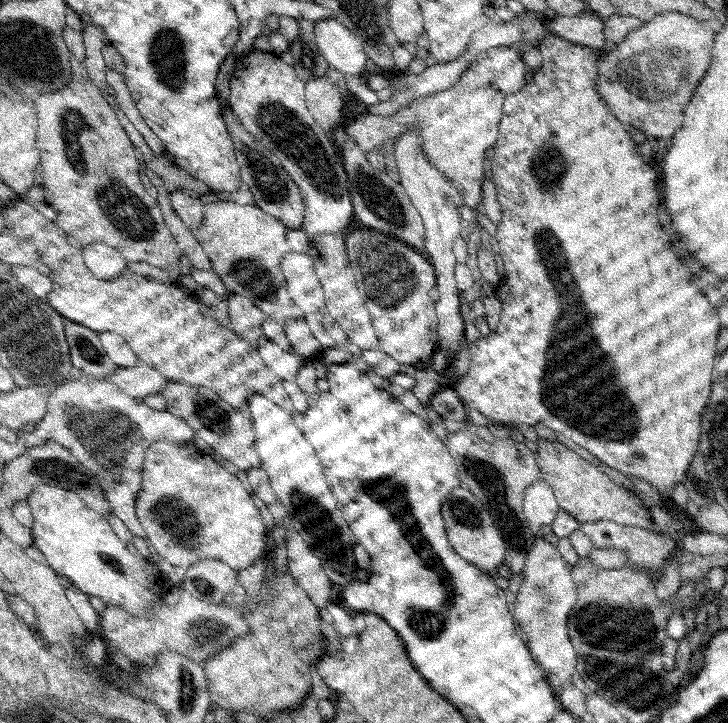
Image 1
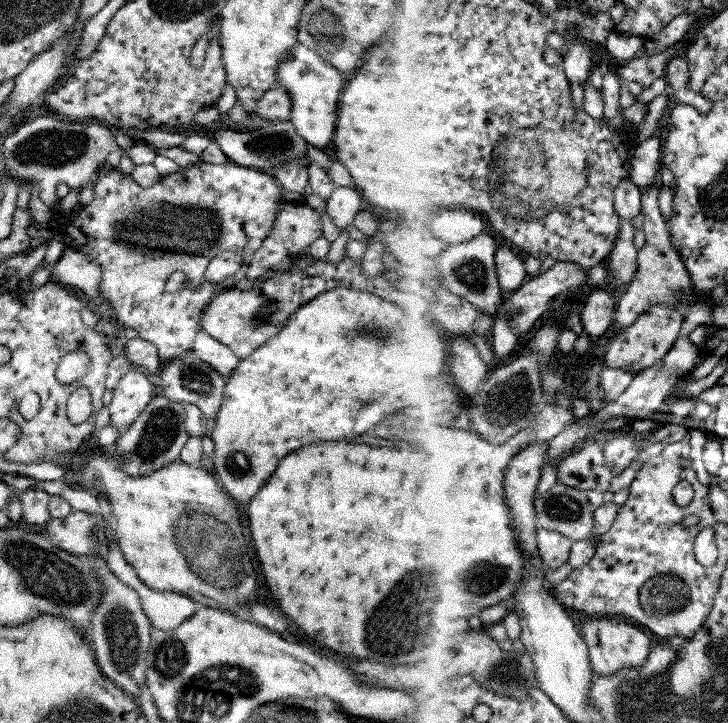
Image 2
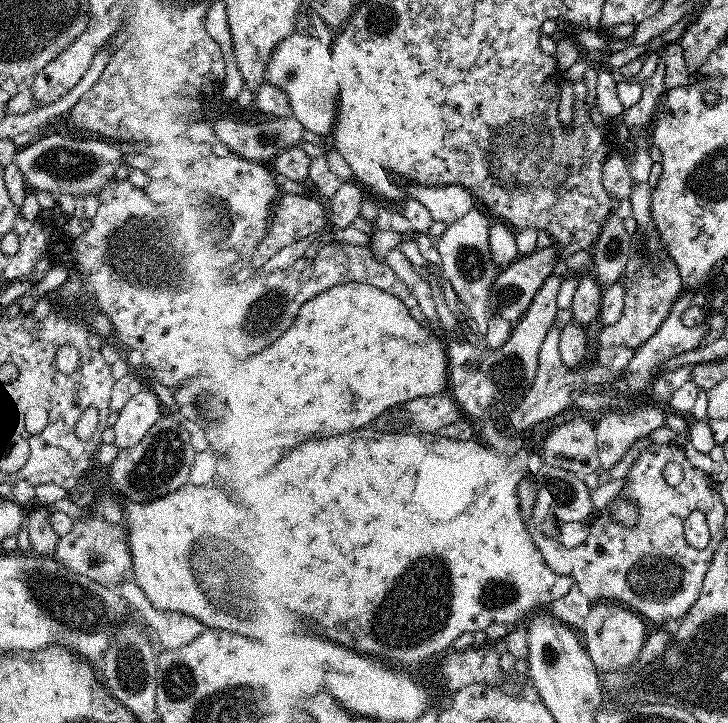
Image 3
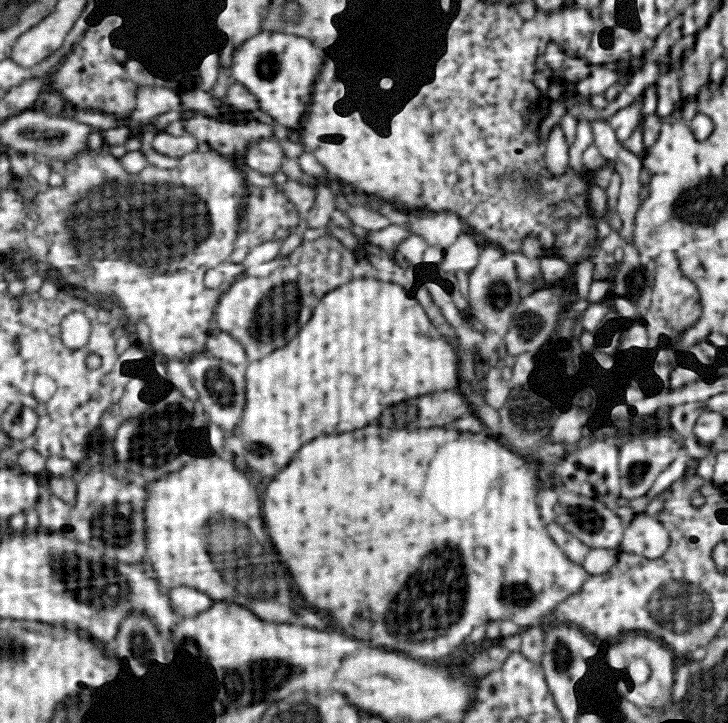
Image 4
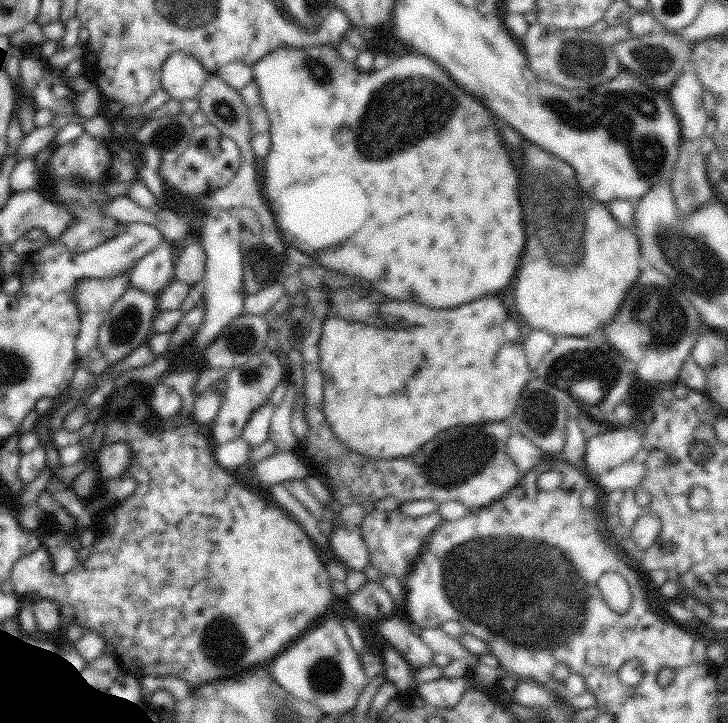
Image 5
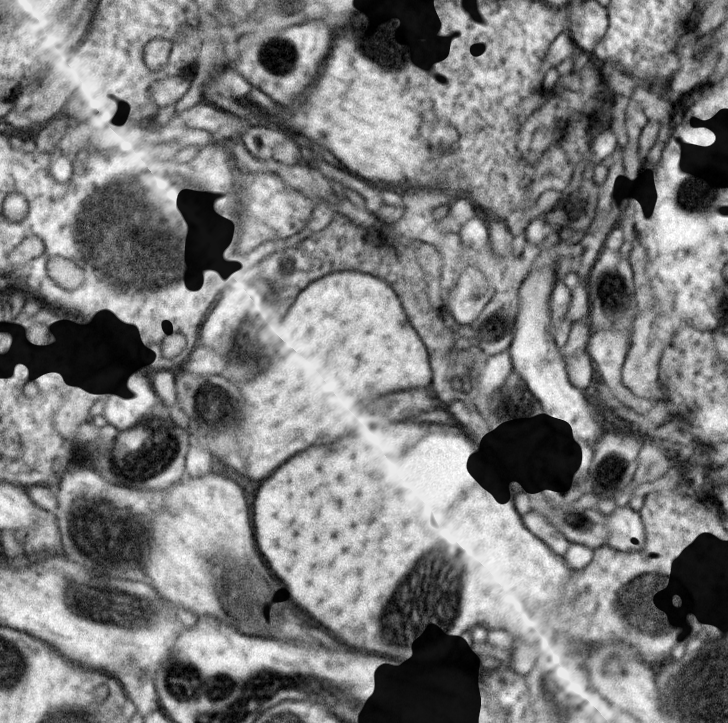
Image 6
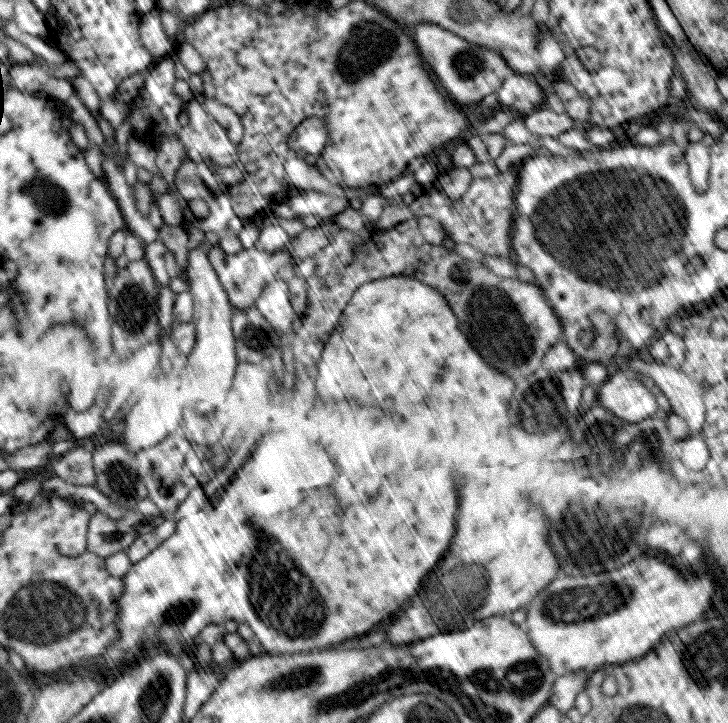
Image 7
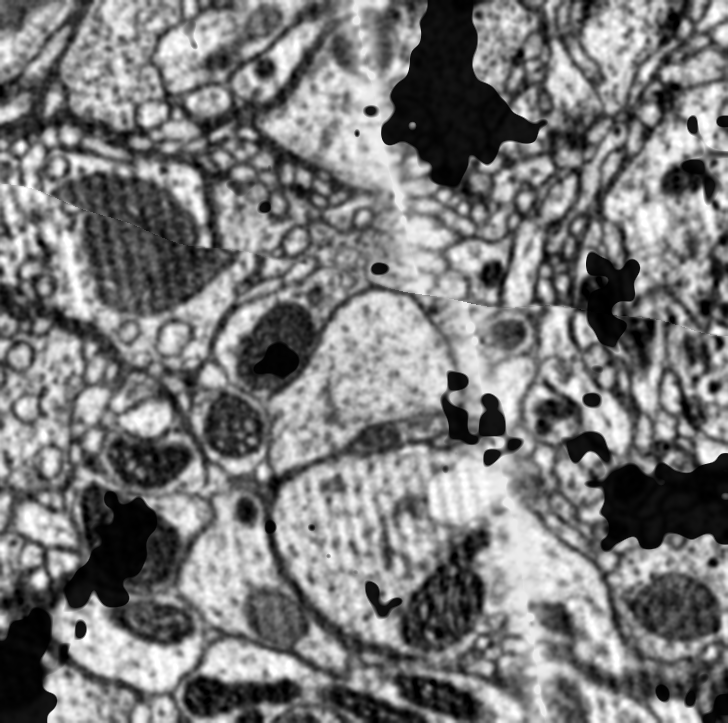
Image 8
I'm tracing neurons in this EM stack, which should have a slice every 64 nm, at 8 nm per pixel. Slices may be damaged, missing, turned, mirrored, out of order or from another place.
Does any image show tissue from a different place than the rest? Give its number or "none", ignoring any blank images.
1

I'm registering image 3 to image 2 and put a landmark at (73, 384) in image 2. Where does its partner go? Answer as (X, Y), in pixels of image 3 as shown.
(81, 403)

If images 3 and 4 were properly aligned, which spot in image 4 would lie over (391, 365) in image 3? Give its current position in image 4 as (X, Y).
(404, 359)

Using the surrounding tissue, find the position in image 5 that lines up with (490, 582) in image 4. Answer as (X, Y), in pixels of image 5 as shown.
(345, 103)

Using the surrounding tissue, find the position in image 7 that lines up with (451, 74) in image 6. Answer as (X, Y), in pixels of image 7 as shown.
(295, 81)

